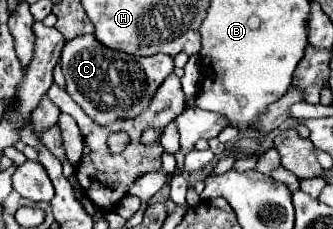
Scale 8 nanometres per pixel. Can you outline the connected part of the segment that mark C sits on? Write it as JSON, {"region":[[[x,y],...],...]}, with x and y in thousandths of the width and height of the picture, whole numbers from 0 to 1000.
{"region":[[[252,153],[204,179],[186,214],[186,310],[198,336],[204,415],[246,485],[294,546],[330,546],[360,520],[402,520],[432,493],[456,441],[456,406],[517,319],[511,240],[402,249],[366,223],[336,223],[288,179],[282,153]]]}

